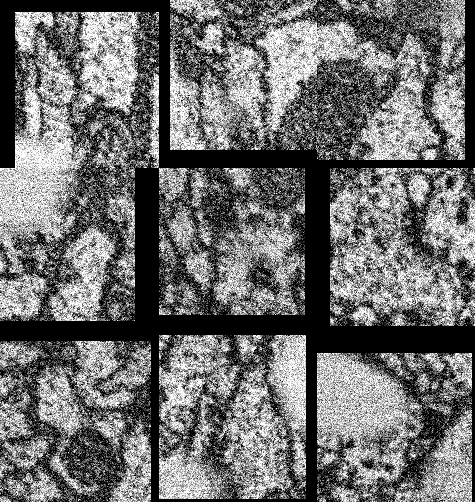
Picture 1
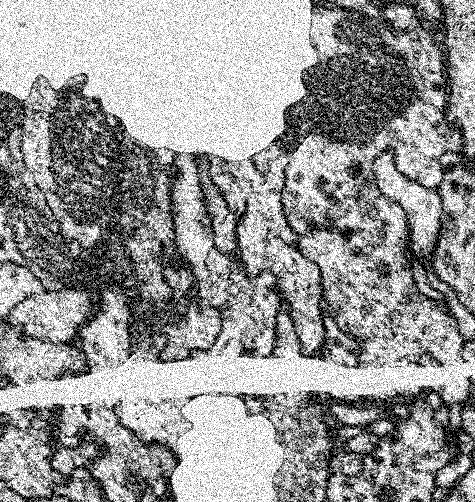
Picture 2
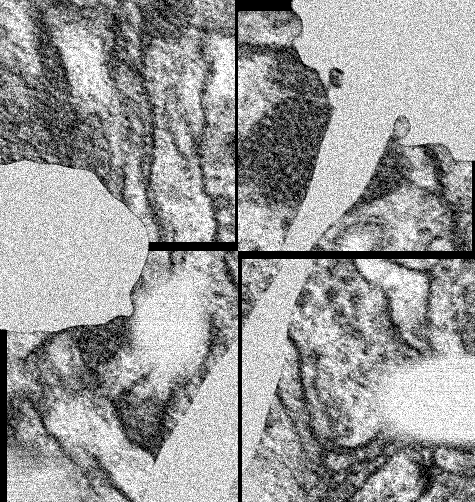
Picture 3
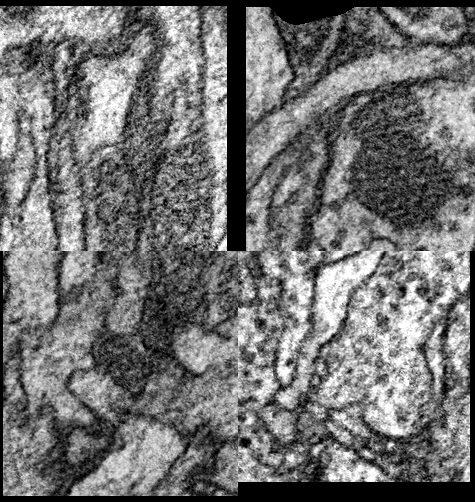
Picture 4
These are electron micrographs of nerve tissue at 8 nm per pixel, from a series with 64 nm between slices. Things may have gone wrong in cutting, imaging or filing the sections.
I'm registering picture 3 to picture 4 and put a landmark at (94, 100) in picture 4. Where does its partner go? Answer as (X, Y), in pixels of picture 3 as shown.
(98, 53)

